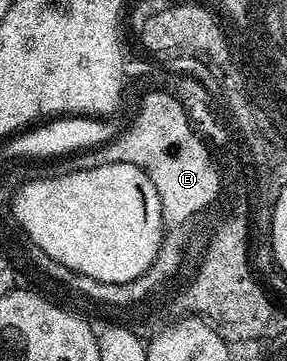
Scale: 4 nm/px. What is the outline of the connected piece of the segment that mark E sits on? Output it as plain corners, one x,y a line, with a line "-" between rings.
161,94
147,98
141,118
134,129
117,141
59,157
53,163
55,175
68,172
84,172
92,168
104,168
104,164
132,164
140,168
152,180
160,196
160,204
166,202
166,210
178,210
178,222
214,196
219,177
211,170
214,155
199,131
186,125
178,104

